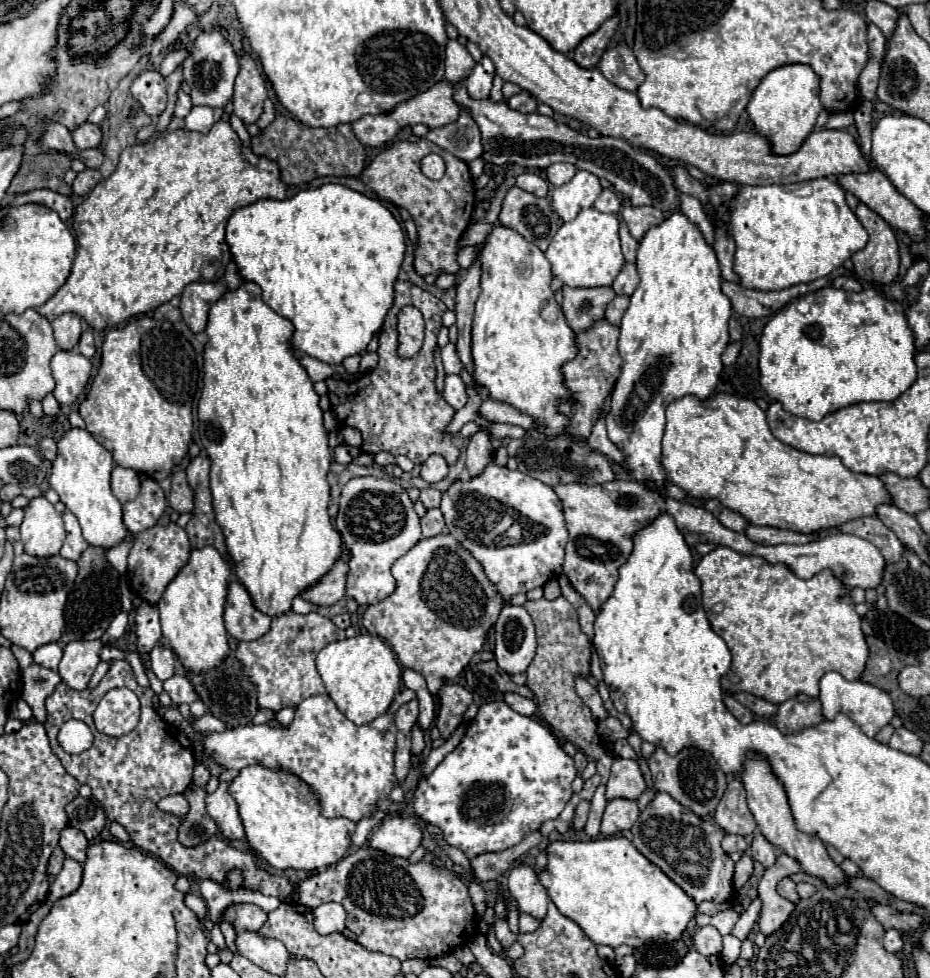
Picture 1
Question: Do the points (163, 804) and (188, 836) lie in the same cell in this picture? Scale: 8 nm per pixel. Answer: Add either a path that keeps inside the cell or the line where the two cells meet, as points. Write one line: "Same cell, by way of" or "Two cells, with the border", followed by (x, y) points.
Two cells, with the border (181, 818), (184, 817), (184, 815), (187, 815), (189, 811), (189, 803), (186, 801), (186, 798), (182, 794)

